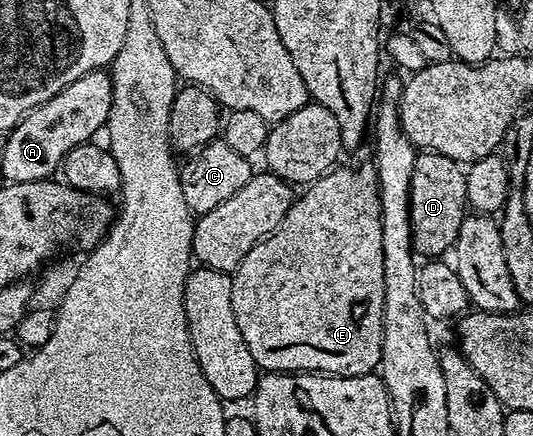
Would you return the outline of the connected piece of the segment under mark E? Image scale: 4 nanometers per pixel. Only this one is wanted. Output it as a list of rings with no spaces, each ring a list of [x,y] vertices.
[[[371,165],[364,166],[361,170],[355,170],[352,166],[342,166],[329,170],[315,182],[307,183],[303,187],[304,195],[301,198],[299,195],[293,201],[292,207],[280,221],[280,227],[267,238],[257,242],[254,248],[250,248],[250,252],[246,252],[246,256],[231,275],[234,320],[238,324],[238,332],[242,332],[242,340],[250,356],[261,371],[334,374],[341,378],[349,378],[355,374],[369,373],[377,365],[380,353],[380,320],[384,316],[380,189],[376,184],[375,169]]]

